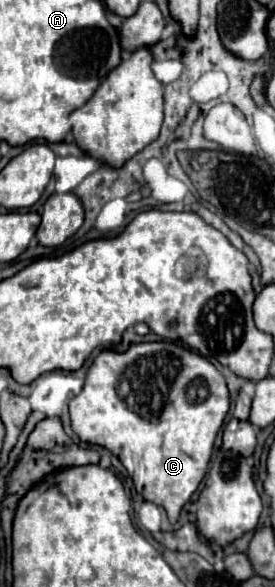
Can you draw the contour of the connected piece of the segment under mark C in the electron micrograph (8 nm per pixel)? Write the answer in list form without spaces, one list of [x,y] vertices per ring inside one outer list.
[[[145,341],[131,343],[123,353],[103,349],[87,371],[83,391],[71,399],[69,413],[71,427],[79,439],[107,447],[117,455],[143,499],[163,507],[169,521],[175,523],[181,507],[207,473],[215,437],[229,413],[229,391],[225,377],[199,353],[173,341]]]

